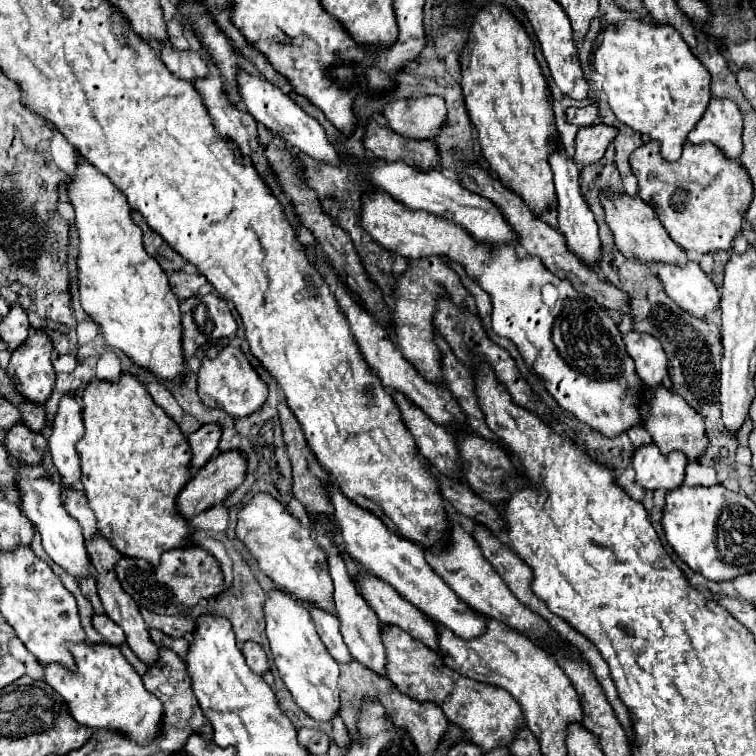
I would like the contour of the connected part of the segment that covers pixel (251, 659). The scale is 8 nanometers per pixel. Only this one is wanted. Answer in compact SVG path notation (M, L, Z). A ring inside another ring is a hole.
M245 642L243 648L241 648L245 660L247 660L247 666L255 672L255 674L265 674L269 670L269 660L267 660L267 654L265 650L257 644L257 642Z

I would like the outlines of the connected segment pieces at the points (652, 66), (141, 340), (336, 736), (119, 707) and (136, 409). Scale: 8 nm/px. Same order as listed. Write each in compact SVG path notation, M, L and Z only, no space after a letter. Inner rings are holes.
M629 18L617 24L609 24L603 30L601 44L593 52L593 68L605 78L603 90L619 122L631 126L641 134L649 134L651 140L657 140L661 144L661 154L665 160L679 160L687 134L695 128L711 100L711 76L707 76L703 64L699 64L699 60L687 48L683 36L679 36L675 28L659 28L659 24L647 22L643 18Z
M79 160L77 174L69 184L79 232L79 292L81 306L101 326L111 348L125 352L133 364L155 374L159 380L181 382L187 376L181 348L179 300L169 288L167 274L143 248L143 234L131 220L125 196L95 166Z
M338 715L333 718L331 723L333 741L337 743L338 746L346 748L352 741L347 727Z
M75 644L71 654L77 662L77 672L71 672L59 664L43 664L45 682L51 684L69 704L71 716L93 730L113 730L137 744L149 744L161 734L163 704L159 698L143 686L141 676L127 662L117 646L109 644Z
M123 374L119 382L93 380L81 398L85 404L85 436L77 442L77 452L81 456L81 482L89 506L95 512L97 528L123 556L143 558L151 566L159 566L163 552L193 544L193 526L175 506L175 498L191 478L191 448L187 436L131 374Z

